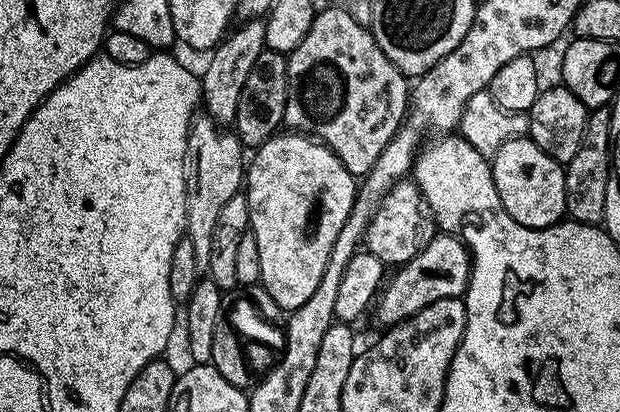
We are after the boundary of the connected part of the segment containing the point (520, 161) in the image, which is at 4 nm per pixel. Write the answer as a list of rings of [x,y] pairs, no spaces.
[[[528,136],[511,138],[491,158],[495,190],[499,190],[510,220],[528,228],[546,228],[558,223],[565,211],[565,169],[562,161],[548,156]]]

